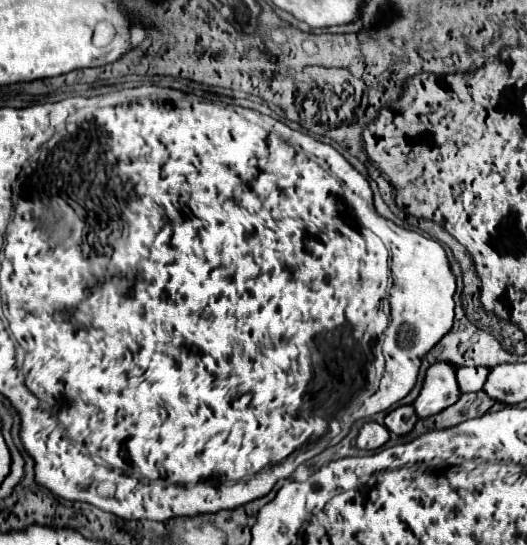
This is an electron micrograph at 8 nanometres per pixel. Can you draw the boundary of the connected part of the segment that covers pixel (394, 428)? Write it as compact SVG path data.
M411 405L397 407L385 417L385 427L395 435L407 435L415 423L417 423L417 415Z

